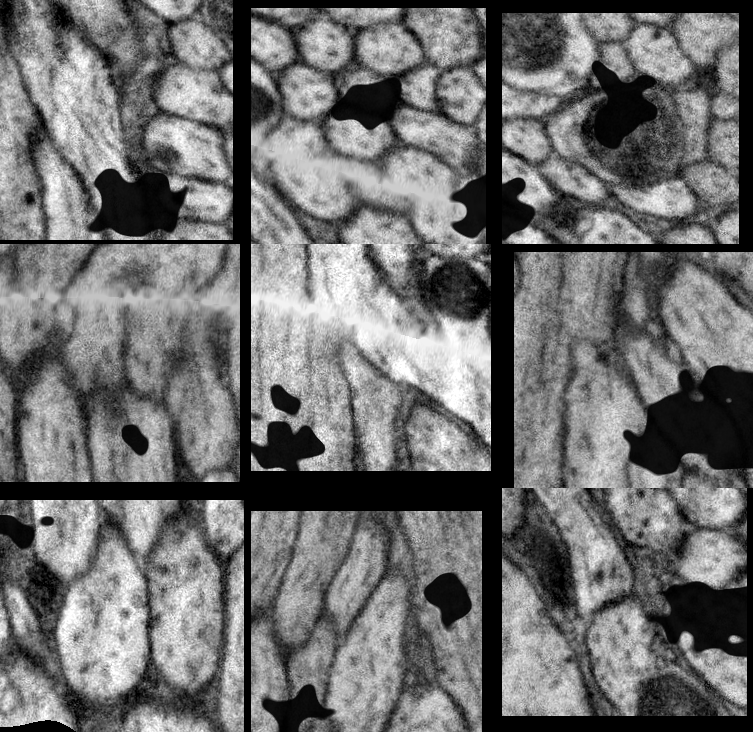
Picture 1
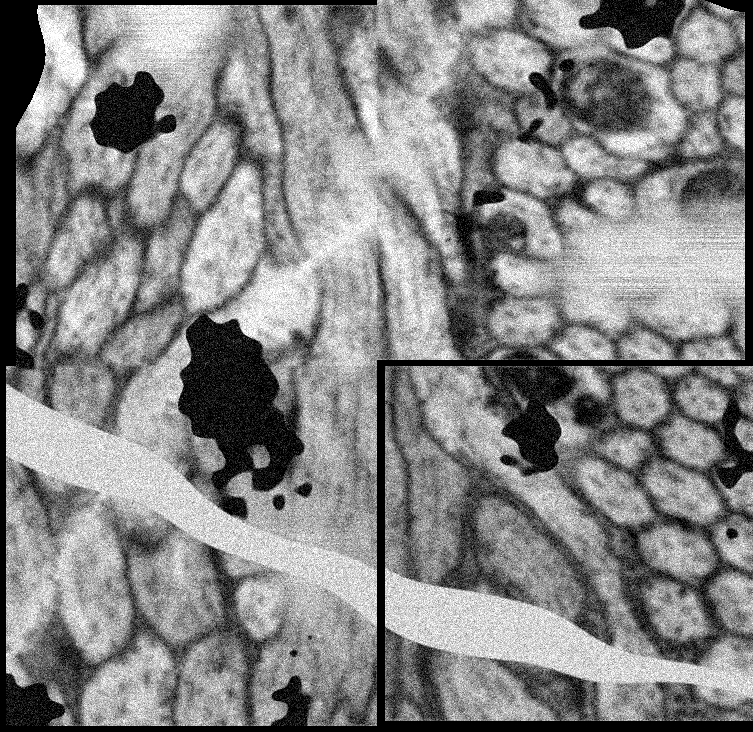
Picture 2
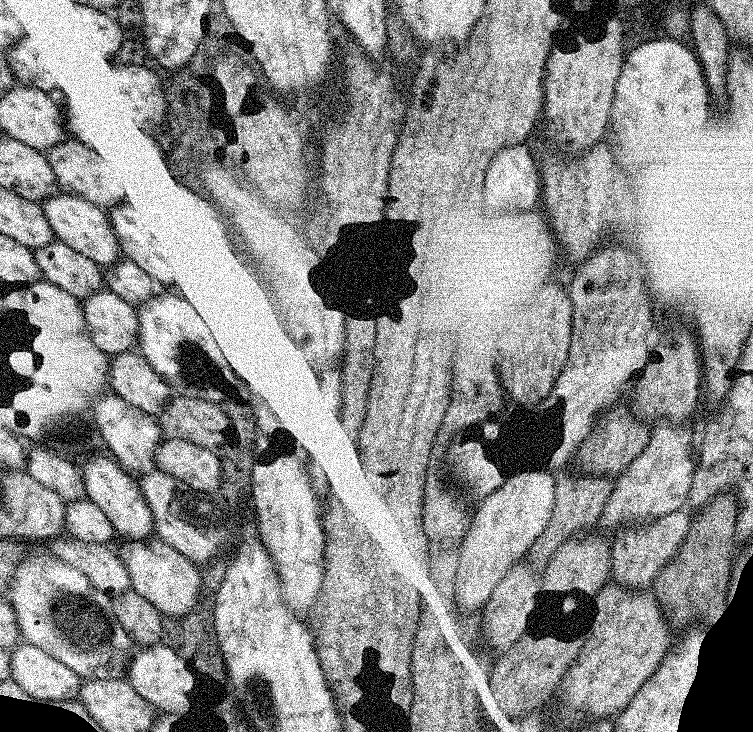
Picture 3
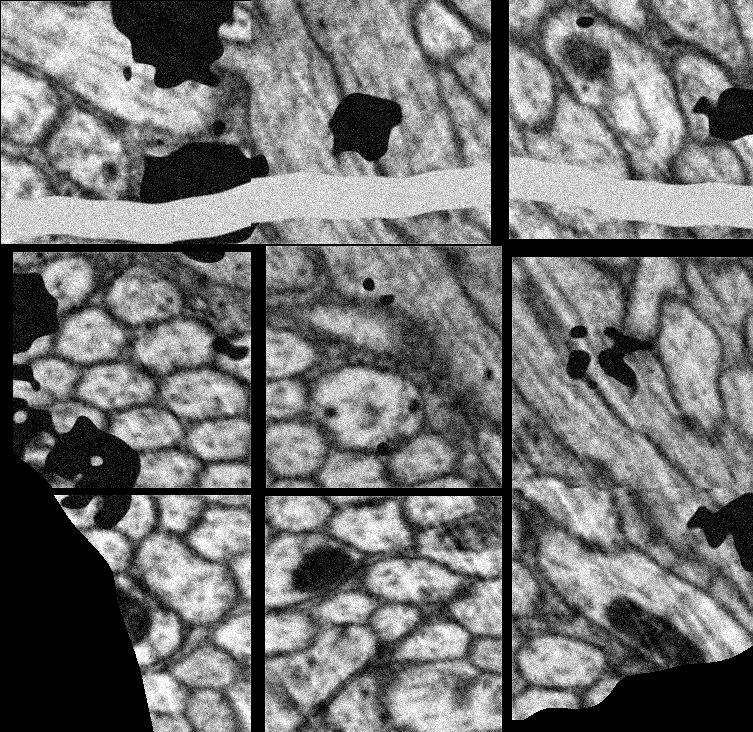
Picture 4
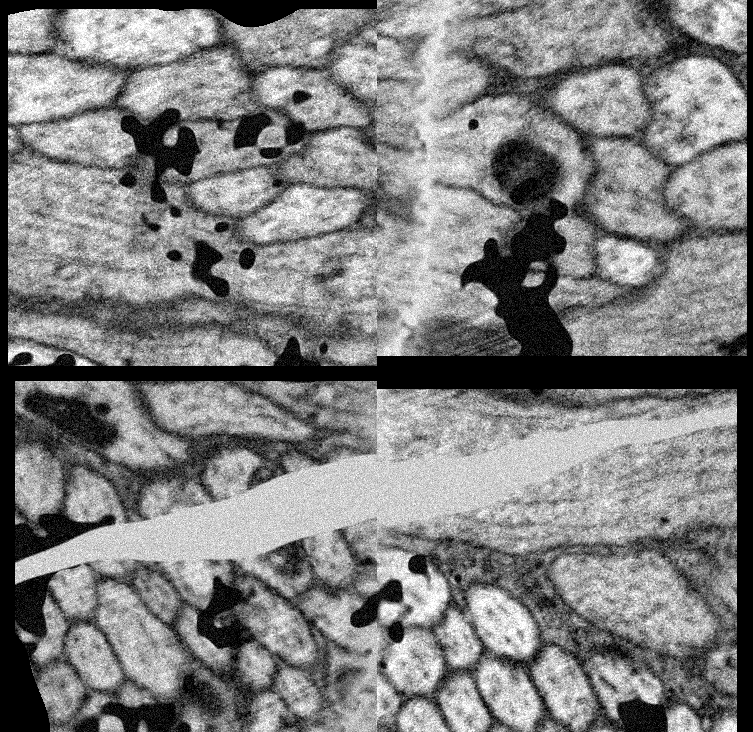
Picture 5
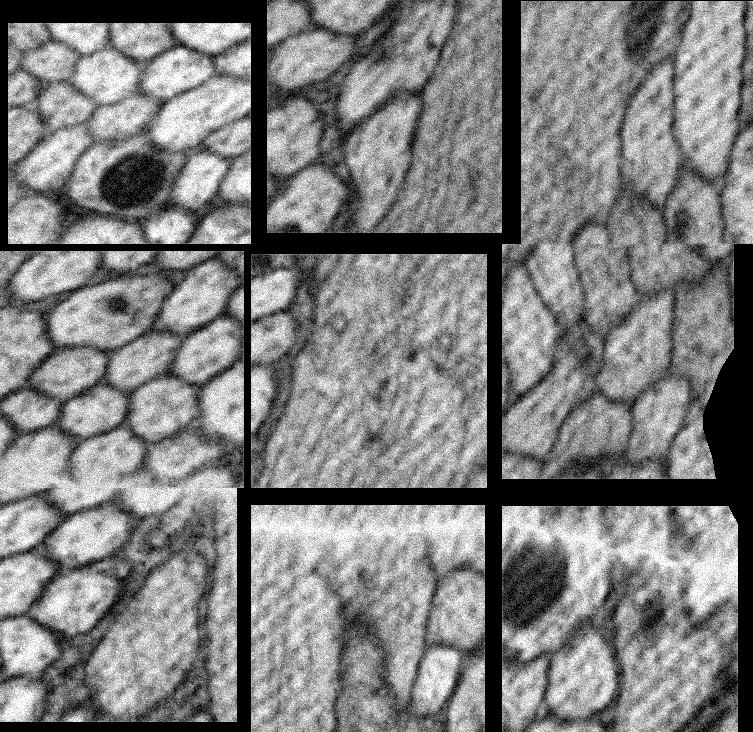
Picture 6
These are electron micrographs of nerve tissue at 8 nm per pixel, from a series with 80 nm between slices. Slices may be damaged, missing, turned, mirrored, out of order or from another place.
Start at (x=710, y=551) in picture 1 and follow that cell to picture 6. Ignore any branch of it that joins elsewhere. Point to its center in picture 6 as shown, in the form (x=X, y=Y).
(x=24, y=646)

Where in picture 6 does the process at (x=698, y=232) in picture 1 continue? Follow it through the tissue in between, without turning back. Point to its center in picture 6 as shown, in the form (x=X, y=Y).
(x=10, y=344)

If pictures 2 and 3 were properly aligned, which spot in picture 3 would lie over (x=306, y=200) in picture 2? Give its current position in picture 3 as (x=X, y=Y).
(x=397, y=588)

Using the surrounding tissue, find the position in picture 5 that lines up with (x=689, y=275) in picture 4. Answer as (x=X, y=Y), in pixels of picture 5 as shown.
(x=353, y=171)

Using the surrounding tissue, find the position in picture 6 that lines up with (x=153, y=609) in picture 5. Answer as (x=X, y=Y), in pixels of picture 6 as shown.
(x=213, y=138)

